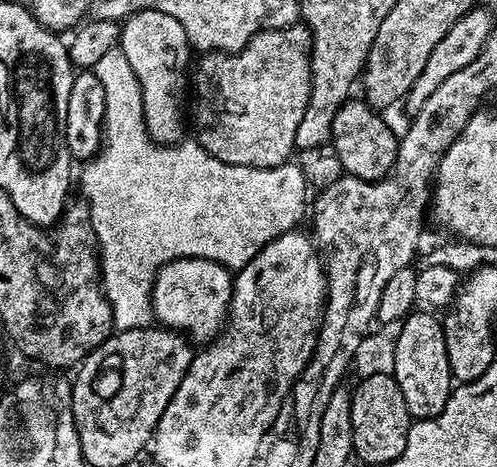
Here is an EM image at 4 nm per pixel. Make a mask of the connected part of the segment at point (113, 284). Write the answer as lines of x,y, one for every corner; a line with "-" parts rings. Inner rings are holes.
116,47
105,51
101,59
93,67
97,79
101,79
101,87
105,87
105,119
103,120
103,143
99,146
98,153
82,166
83,169
83,193
88,214
91,219
91,229
95,232
97,242
97,253
101,258
101,284
103,293
111,308
111,323
116,330
120,329
146,329
152,324
153,314
151,312
151,292
155,282
155,274
163,265
176,261
182,257
200,257
216,261
232,271
238,271
250,263
253,258
263,250
273,239
280,237
282,233
292,232
295,225
303,217
303,212
309,209
309,186
305,175
301,175
298,164
288,163
277,167
241,167
221,163
213,155
209,155
194,139
183,139
178,143
161,145
147,134
145,119
143,118
143,86
137,83
137,75
133,67
129,67
129,59
122,49

